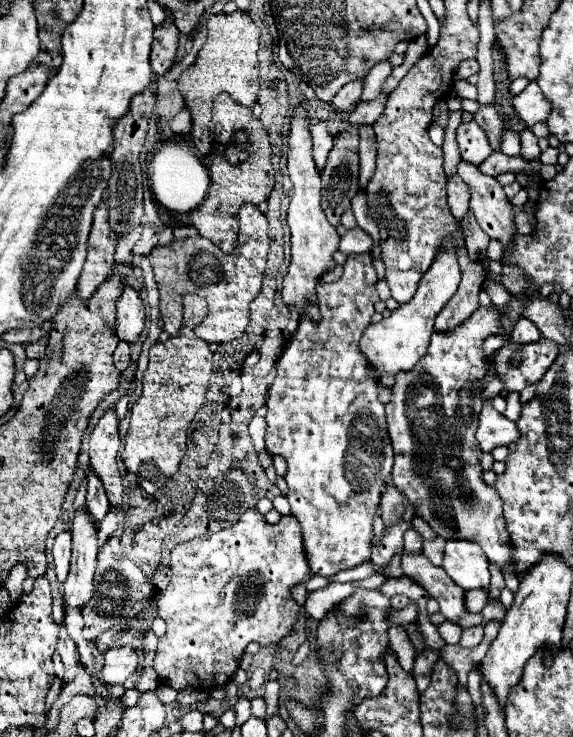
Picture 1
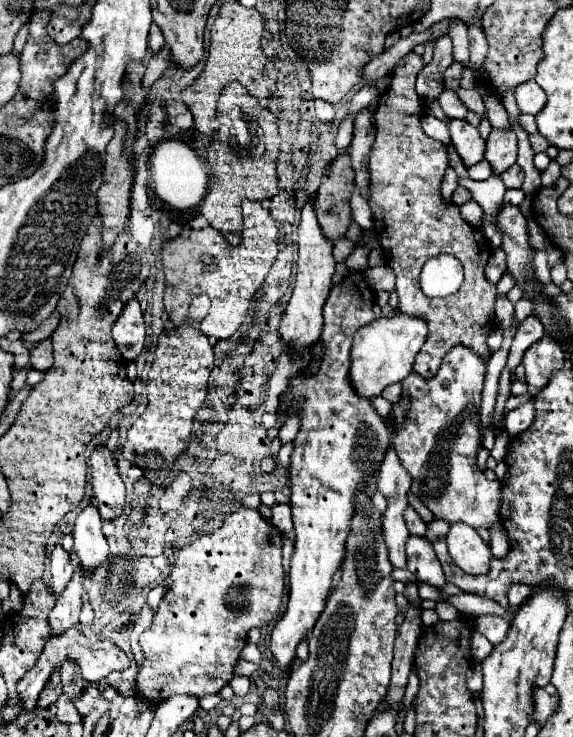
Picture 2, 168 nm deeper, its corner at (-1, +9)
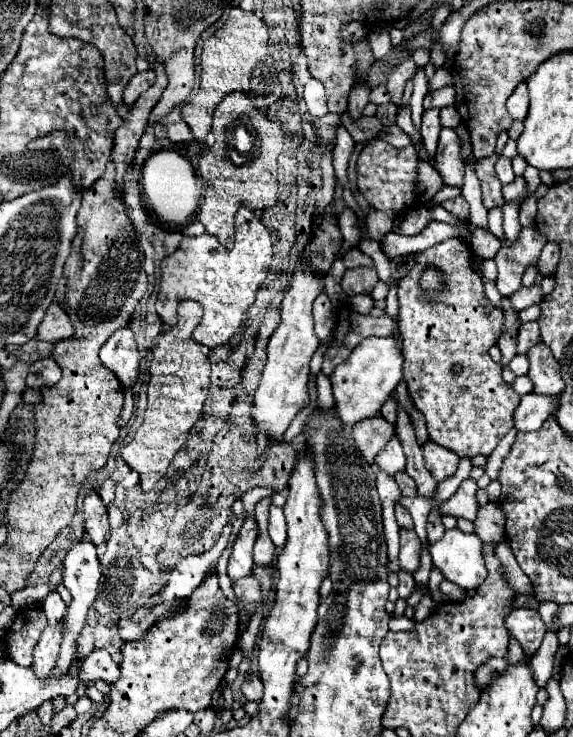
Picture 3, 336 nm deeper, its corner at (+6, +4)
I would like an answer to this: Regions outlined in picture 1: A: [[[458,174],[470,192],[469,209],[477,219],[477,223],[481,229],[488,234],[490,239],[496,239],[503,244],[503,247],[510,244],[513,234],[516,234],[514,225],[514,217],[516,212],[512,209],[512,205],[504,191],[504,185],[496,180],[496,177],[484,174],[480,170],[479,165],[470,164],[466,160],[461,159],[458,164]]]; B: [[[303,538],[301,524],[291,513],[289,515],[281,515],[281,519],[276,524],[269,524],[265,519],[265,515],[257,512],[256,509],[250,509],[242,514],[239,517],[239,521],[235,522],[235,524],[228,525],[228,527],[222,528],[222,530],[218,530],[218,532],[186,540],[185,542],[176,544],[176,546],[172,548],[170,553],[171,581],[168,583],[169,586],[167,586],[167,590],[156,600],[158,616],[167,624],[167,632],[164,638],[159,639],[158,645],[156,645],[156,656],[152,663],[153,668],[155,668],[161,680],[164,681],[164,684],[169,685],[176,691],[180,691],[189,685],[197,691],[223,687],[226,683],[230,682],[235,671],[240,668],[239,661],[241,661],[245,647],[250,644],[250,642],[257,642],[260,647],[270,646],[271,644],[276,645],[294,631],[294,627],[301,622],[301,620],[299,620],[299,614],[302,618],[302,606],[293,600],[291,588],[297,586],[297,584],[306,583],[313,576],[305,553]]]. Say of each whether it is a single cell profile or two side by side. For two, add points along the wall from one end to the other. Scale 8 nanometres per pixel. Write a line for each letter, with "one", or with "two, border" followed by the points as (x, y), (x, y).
A: one
B: one

